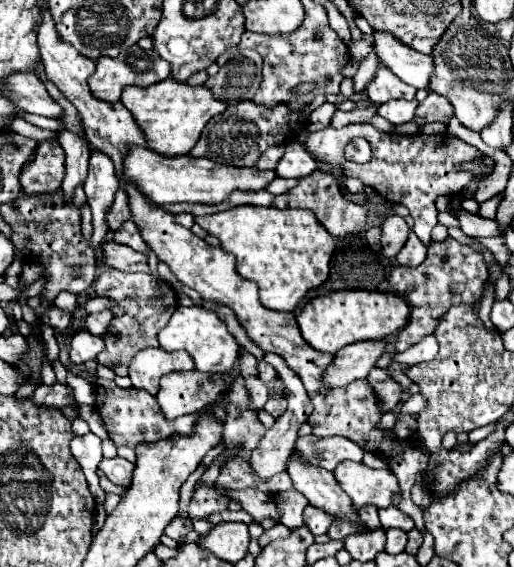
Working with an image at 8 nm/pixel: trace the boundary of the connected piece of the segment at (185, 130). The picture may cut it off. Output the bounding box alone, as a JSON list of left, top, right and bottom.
[121,79,227,157]

